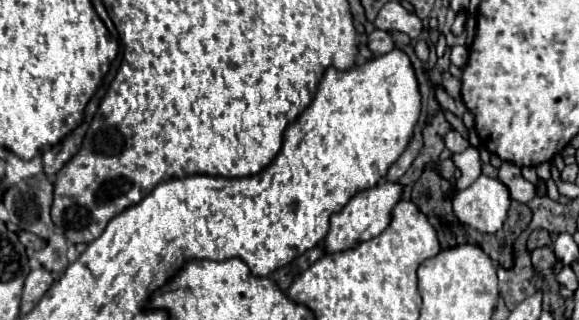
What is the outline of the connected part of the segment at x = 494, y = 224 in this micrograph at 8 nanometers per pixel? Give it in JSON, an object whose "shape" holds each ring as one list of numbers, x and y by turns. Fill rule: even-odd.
{"shape":[[481,175,471,187,455,195,453,211,461,223,483,233,495,233,503,227,509,203,509,189,499,179]]}

